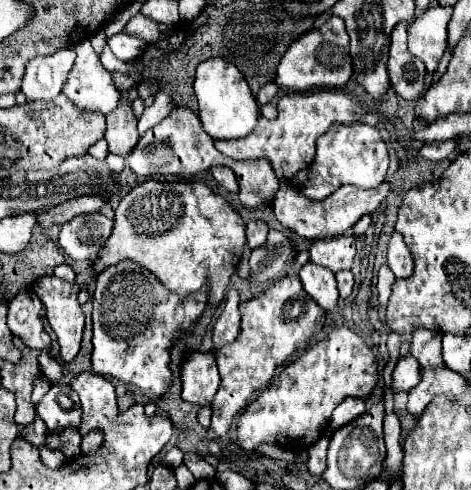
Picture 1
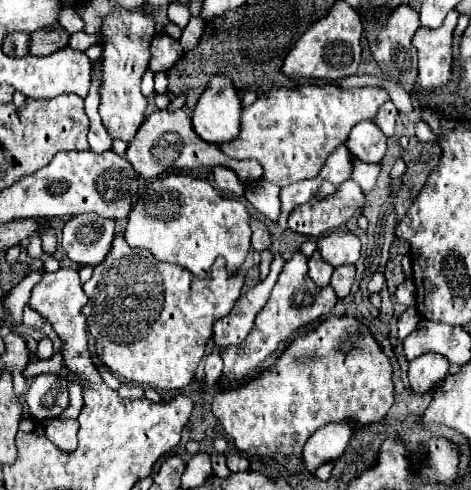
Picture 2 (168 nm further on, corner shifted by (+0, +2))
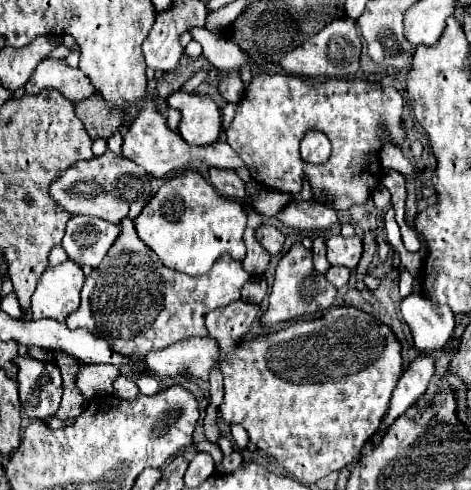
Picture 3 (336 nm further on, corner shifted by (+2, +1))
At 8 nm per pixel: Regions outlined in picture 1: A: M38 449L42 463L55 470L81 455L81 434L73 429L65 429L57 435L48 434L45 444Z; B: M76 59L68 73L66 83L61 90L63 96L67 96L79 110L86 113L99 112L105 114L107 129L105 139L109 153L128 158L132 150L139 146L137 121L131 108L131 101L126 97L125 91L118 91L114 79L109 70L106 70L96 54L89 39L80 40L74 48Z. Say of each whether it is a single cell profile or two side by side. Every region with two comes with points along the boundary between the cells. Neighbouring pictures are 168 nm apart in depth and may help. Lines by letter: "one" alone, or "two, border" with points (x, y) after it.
A: two, border (45, 444), (52, 448), (58, 448), (67, 460)
B: two, border (121, 91), (117, 107), (105, 115)

